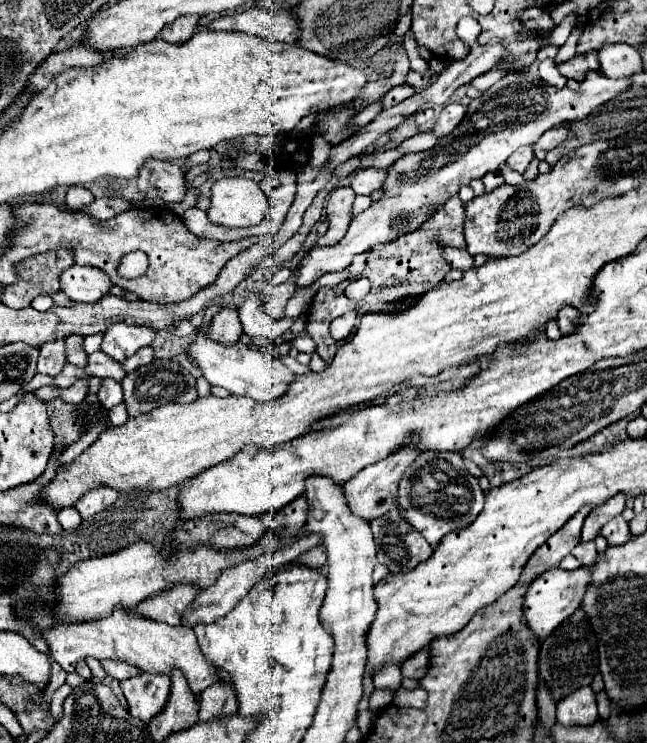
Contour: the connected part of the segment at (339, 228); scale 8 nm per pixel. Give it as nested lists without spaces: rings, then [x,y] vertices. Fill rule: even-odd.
[[[336,188],[328,196],[326,206],[326,218],[328,218],[328,232],[318,238],[318,246],[334,246],[342,240],[342,236],[348,232],[350,220],[352,220],[352,202],[354,202],[354,190],[352,188]]]

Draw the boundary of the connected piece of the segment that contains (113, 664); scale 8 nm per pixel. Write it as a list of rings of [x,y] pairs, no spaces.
[[[102,660],[102,666],[108,672],[108,676],[112,676],[116,680],[126,680],[126,678],[132,678],[138,674],[138,668],[134,668],[130,664],[116,662],[116,660]]]

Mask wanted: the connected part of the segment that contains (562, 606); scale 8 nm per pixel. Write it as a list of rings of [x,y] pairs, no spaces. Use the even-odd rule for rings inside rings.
[[[580,566],[578,570],[572,570],[572,572],[566,572],[560,568],[544,572],[528,588],[528,592],[524,596],[524,618],[530,626],[530,630],[536,636],[546,638],[562,620],[566,620],[570,614],[574,614],[574,610],[580,608],[584,592],[590,584],[592,584],[592,574],[590,574],[590,568],[586,568],[586,566]]]

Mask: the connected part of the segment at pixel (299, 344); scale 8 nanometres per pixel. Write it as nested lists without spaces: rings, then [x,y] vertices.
[[[298,334],[298,336],[292,340],[292,344],[294,344],[294,348],[300,350],[300,352],[312,354],[312,352],[316,350],[316,344],[314,344],[314,340],[312,340],[308,334]]]

